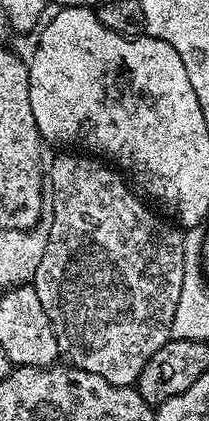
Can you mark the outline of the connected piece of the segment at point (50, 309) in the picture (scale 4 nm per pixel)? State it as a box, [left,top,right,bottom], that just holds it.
[30,151,185,386]

